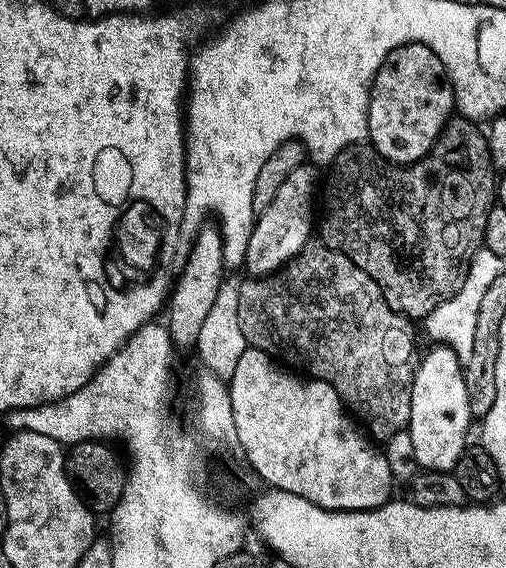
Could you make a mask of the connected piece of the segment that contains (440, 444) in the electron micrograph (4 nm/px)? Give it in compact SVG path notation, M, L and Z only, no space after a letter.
M434 347L422 362L417 362L408 430L415 459L422 469L453 470L466 453L466 432L470 429L472 414L468 391L462 378L462 367L463 362L447 347Z

